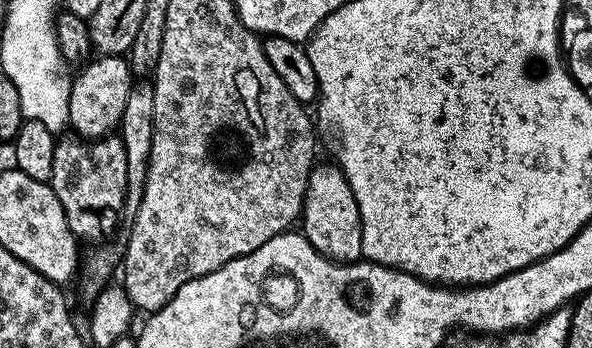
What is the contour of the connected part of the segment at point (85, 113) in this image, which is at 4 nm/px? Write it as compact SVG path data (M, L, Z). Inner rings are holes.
M97 55L78 73L81 74L77 78L75 76L72 78L69 87L68 128L86 141L108 137L120 126L123 119L123 107L127 107L127 99L135 84L128 60L124 56Z

